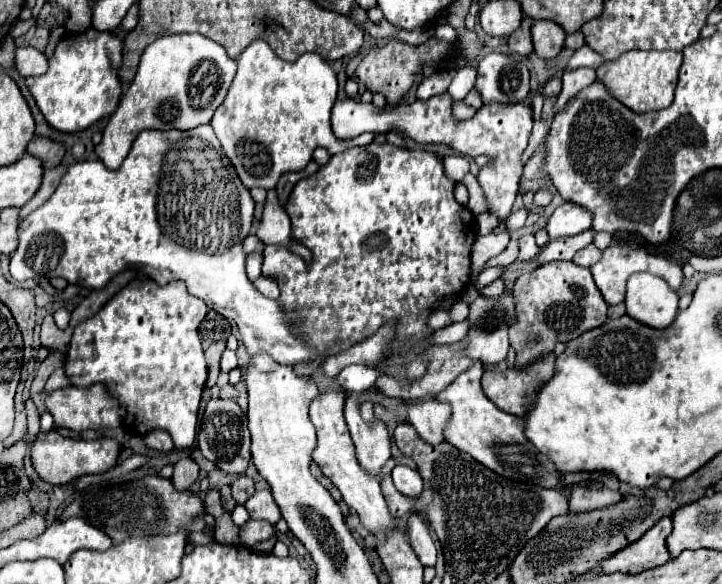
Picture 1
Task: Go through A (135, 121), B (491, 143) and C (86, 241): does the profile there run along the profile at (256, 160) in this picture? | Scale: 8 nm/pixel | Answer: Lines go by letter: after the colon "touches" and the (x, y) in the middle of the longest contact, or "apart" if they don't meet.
A: touches (227, 92)
B: touches (340, 138)
C: touches (227, 157)

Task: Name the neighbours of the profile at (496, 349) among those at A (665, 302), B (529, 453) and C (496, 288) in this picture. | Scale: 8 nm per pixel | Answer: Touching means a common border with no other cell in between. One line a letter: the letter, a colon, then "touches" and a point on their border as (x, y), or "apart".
A: apart
B: touches (480, 361)
C: touches (492, 298)

